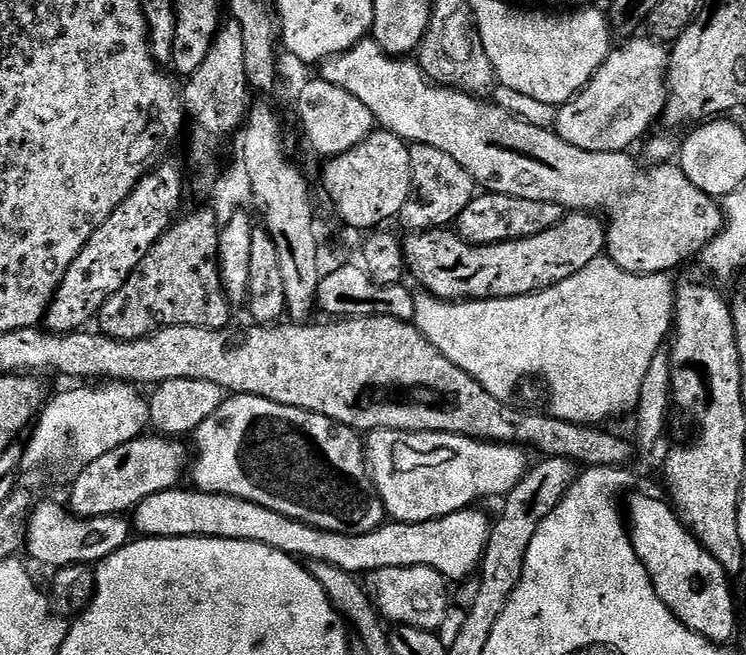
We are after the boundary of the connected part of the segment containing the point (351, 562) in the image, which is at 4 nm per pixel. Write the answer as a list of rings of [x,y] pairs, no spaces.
[[[177,486],[158,494],[150,494],[135,508],[134,528],[141,537],[209,536],[223,540],[258,542],[301,561],[318,560],[353,574],[375,574],[378,570],[426,566],[438,570],[438,574],[442,574],[445,580],[455,582],[466,579],[471,572],[473,575],[479,569],[490,531],[489,517],[484,517],[477,510],[465,510],[446,514],[430,522],[385,522],[369,532],[331,532],[296,521],[277,510],[267,509],[258,502],[224,493],[202,492],[192,486],[184,487]]]

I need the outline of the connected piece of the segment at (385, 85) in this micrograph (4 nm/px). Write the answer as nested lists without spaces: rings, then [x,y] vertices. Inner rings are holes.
[[[375,38],[362,39],[358,41],[350,51],[342,52],[339,56],[334,56],[331,60],[324,61],[322,71],[324,71],[322,72],[322,78],[327,84],[333,84],[342,90],[346,90],[346,94],[354,94],[354,98],[358,98],[358,102],[364,103],[366,110],[370,110],[370,114],[374,114],[377,125],[379,125],[383,131],[392,132],[398,138],[408,141],[409,145],[425,144],[426,146],[434,146],[434,150],[442,150],[442,154],[450,154],[450,158],[454,158],[454,162],[458,162],[458,166],[462,166],[462,170],[466,170],[471,174],[472,179],[476,181],[477,185],[479,185],[484,192],[497,192],[498,194],[513,196],[514,198],[530,198],[530,202],[550,202],[551,204],[557,204],[558,207],[562,209],[573,212],[599,214],[606,221],[608,230],[607,256],[618,266],[622,266],[622,270],[626,270],[630,274],[675,273],[674,270],[679,264],[686,263],[691,256],[694,256],[694,258],[699,257],[702,251],[704,251],[704,248],[725,229],[725,212],[723,207],[718,203],[717,197],[708,196],[694,186],[680,168],[679,163],[665,162],[662,164],[652,164],[651,166],[647,166],[648,168],[643,168],[643,166],[632,157],[632,154],[628,152],[591,152],[590,150],[578,150],[578,146],[570,146],[570,142],[566,142],[562,137],[556,135],[553,129],[530,126],[530,122],[526,122],[522,118],[510,114],[507,110],[500,107],[499,103],[489,102],[487,99],[477,98],[475,96],[467,96],[464,92],[458,92],[454,88],[442,88],[439,84],[432,83],[415,59],[390,55]]]

